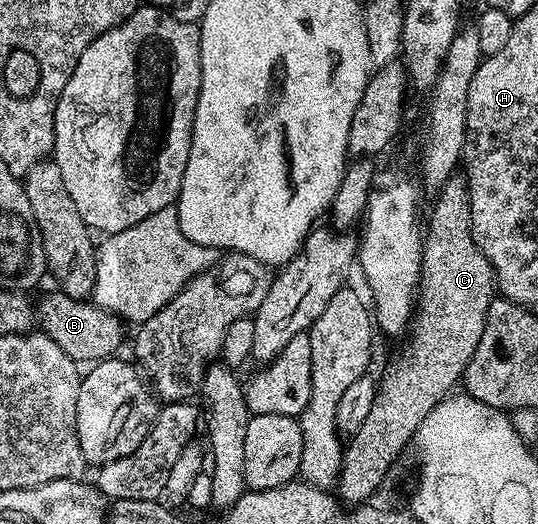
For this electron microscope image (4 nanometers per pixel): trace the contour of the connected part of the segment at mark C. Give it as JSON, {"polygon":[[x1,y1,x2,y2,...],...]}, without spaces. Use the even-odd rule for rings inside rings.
{"polygon":[[454,174,437,190,439,196,431,208,431,217,425,220,423,238,423,270,419,282,417,311,406,337,407,349,396,368,384,374,378,385,375,401,369,409,365,422,346,441,343,462,339,477,342,480,384,480,388,479,387,471,399,454,414,441,415,432,425,421,427,415,444,399,452,395,454,384,458,385,463,372,469,366,469,358,473,358,473,350,477,350,477,342,481,342,481,332,485,330,485,318,493,301,497,299,495,271,481,254,477,242,473,242,471,233,471,203,467,189,467,177]]}

